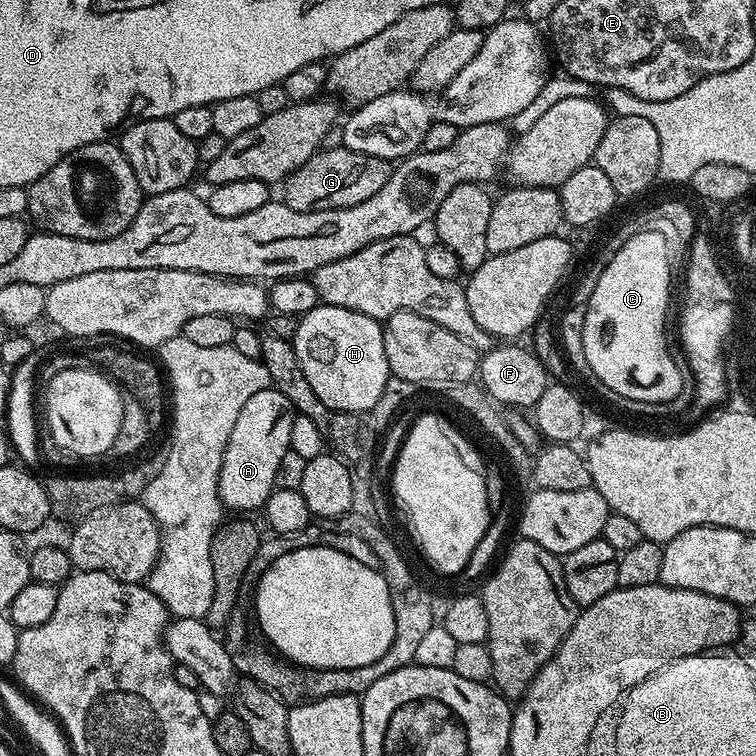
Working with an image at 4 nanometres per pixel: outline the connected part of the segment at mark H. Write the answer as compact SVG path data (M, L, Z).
M321 302L314 310L299 317L296 336L291 343L311 389L333 412L370 410L374 408L378 398L382 397L383 387L386 386L390 373L386 362L384 329L381 321L370 318L366 314L358 314L358 310L346 310L342 306L330 306Z

